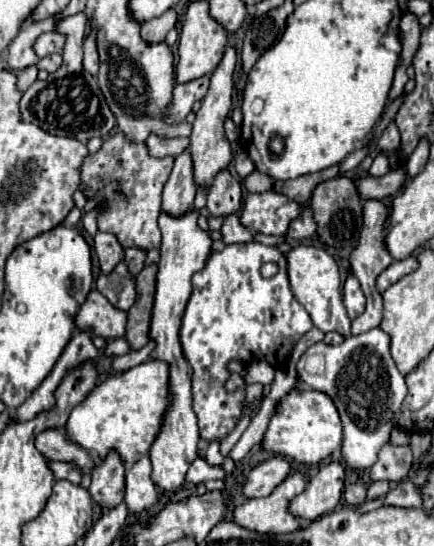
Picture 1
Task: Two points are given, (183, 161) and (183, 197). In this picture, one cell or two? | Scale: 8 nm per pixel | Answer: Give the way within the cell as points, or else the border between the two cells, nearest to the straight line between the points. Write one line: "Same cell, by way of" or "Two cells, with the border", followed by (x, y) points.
Same cell, by way of (185, 195)

